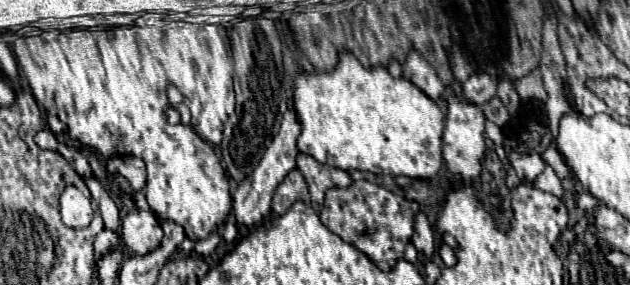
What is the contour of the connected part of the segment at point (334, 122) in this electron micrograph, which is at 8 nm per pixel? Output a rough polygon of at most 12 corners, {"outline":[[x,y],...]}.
{"outline":[[342,52],[294,80],[298,150],[434,178],[444,112]]}

